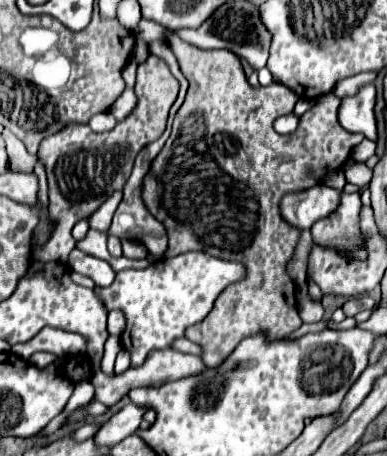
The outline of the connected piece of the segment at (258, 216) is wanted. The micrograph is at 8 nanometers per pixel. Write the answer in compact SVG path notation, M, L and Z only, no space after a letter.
M167 30L165 38L175 58L181 58L181 72L189 80L189 90L185 96L185 104L181 106L173 124L173 132L159 152L159 162L155 162L159 164L155 166L159 168L159 176L149 172L143 180L143 202L147 210L157 216L157 220L167 228L167 258L179 256L181 252L189 250L209 250L213 256L225 260L241 260L249 268L249 276L243 280L243 284L237 284L233 290L223 290L223 294L215 300L213 312L203 322L191 326L185 332L191 342L203 348L203 362L207 364L207 368L217 368L219 364L223 364L223 360L227 360L227 356L239 346L243 338L263 334L267 340L279 340L303 324L299 318L295 284L287 274L287 264L295 254L301 230L283 220L279 212L279 198L283 198L287 192L301 192L321 184L329 172L339 170L349 160L351 150L365 136L351 134L339 126L337 114L341 100L335 94L319 98L315 106L301 116L295 134L281 136L275 132L273 122L277 120L277 116L289 114L293 110L297 100L293 92L275 84L253 90L247 84L239 56L229 50L199 50L183 42L171 30Z

